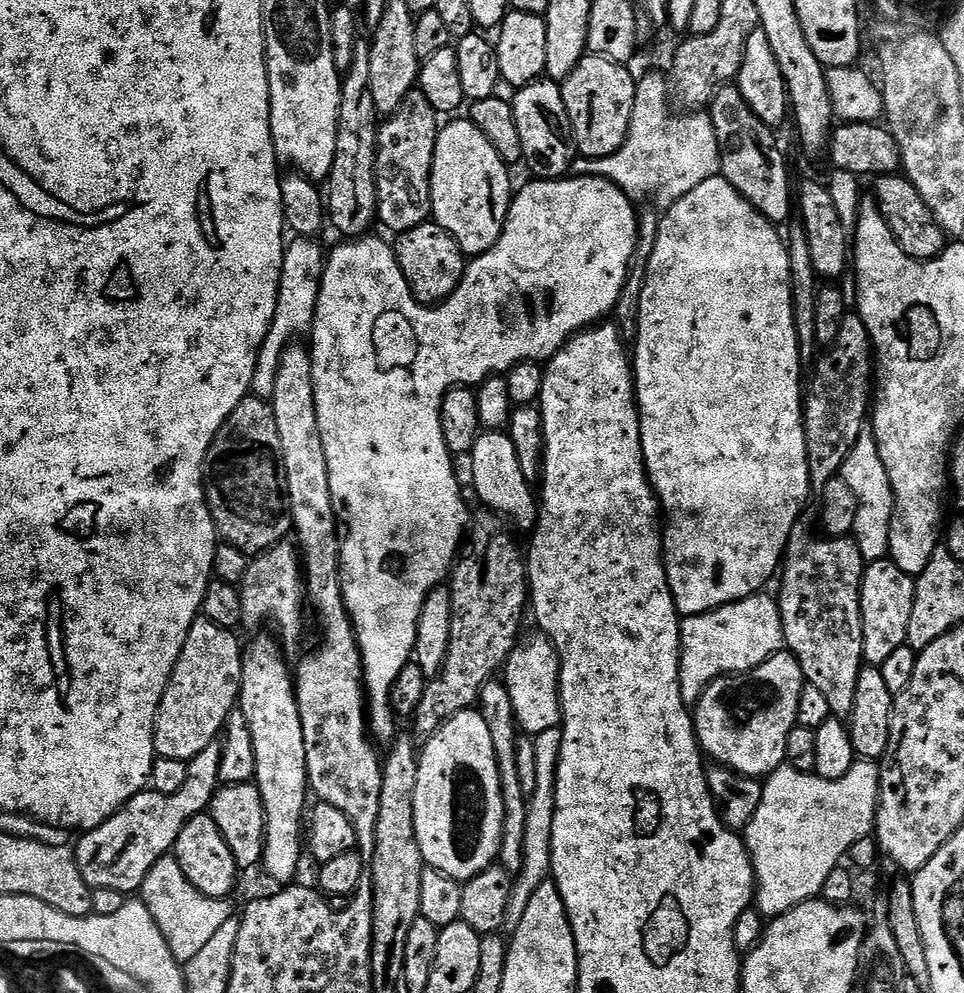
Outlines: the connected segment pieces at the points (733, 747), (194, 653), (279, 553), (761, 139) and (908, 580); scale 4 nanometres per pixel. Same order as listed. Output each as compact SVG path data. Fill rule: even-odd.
M787 650L776 652L751 672L722 676L714 681L694 706L696 738L700 742L703 755L719 767L728 768L740 776L753 778L771 776L786 761L786 738L790 738L790 730L798 726L796 723L798 698L805 683L802 666L798 666L798 658L794 658Z
M198 618L190 626L190 634L182 646L182 654L174 666L156 715L154 746L157 757L190 761L206 746L217 743L228 716L240 699L244 652L235 631L214 626L214 622Z
M281 542L267 552L261 552L249 563L246 578L243 584L239 585L239 589L245 629L273 624L280 631L279 639L285 645L296 644L303 638L306 581L302 575L301 557L293 545L291 548L288 542Z
M725 86L716 91L716 97L710 105L710 115L716 144L720 147L720 171L771 224L783 225L782 222L794 212L794 184L788 181L788 164L776 145L776 136L769 125L764 124L750 110L746 98L742 98L739 87Z
M891 558L871 561L865 567L864 581L860 591L862 602L862 630L864 631L864 658L869 665L879 666L894 654L894 650L905 647L908 642L908 631L910 630L910 610L914 610L914 594L916 593L916 582L913 577L906 575Z

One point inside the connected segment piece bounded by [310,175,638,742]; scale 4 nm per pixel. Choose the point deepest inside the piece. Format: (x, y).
(383, 362)

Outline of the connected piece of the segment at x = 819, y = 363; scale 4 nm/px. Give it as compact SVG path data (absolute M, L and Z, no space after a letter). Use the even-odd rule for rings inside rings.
M859 314L844 315L838 338L815 361L815 368L812 381L809 384L807 381L806 399L802 404L804 433L812 479L824 482L843 469L870 416L870 401L874 396L874 349L866 322L862 322Z

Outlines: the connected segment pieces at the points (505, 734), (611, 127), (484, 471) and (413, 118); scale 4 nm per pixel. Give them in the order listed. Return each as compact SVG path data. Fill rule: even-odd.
M489 679L487 686L480 691L478 711L482 714L482 718L486 718L486 727L490 729L490 738L494 741L494 754L498 762L498 774L502 786L504 838L500 843L498 860L509 872L516 874L523 865L529 797L525 796L522 790L522 782L518 778L518 750L516 749L518 725L507 686L499 679Z
M586 54L560 84L562 102L566 102L566 114L572 123L572 138L581 157L603 160L624 145L630 130L637 81L628 70L608 56Z
M484 430L477 436L472 451L472 484L476 492L485 500L485 505L513 520L525 534L535 529L538 519L538 496L532 493L530 477L522 470L518 462L518 450L504 430ZM505 512L505 513L504 513ZM508 516L509 517L508 517Z
M413 90L406 94L402 106L387 117L388 120L379 125L376 133L376 214L379 223L385 224L393 234L410 230L414 226L425 223L432 215L432 163L436 149L436 135L440 133L442 124L438 114L430 102L426 102L426 94Z

